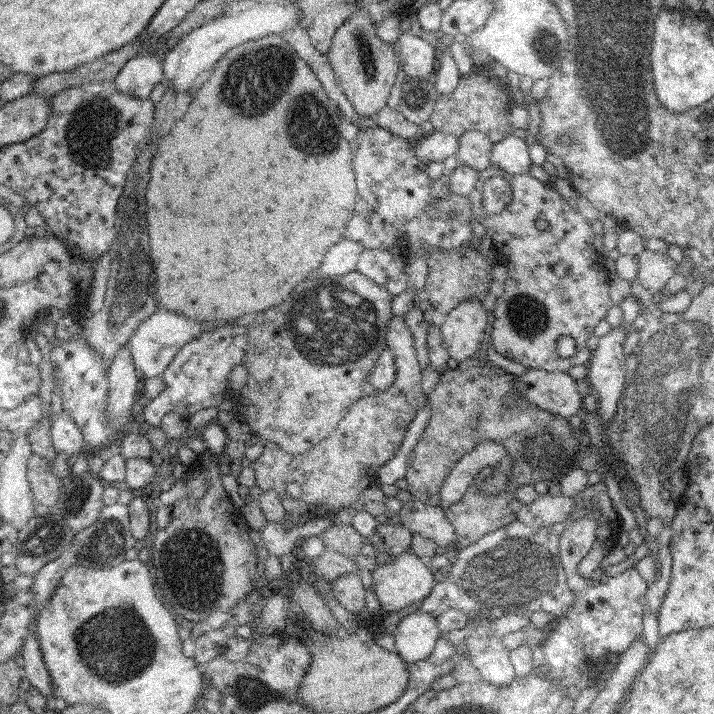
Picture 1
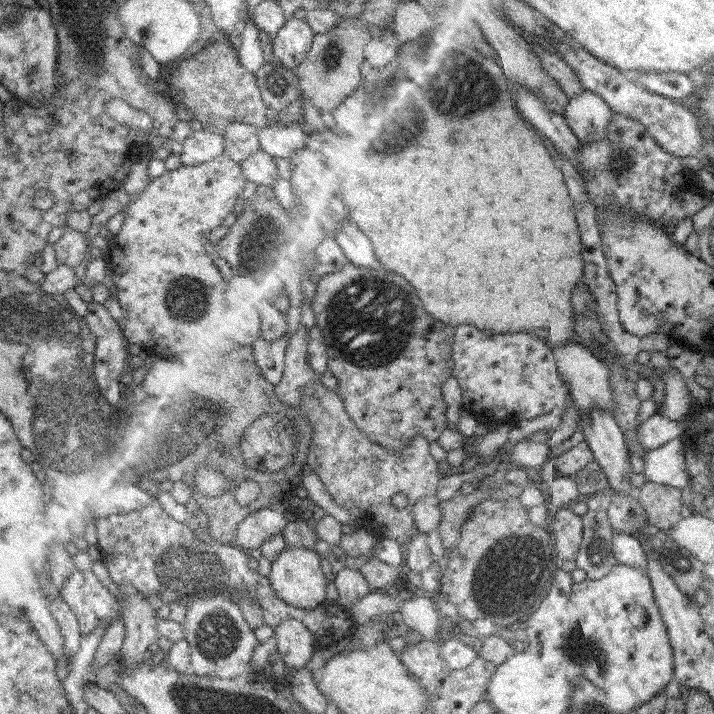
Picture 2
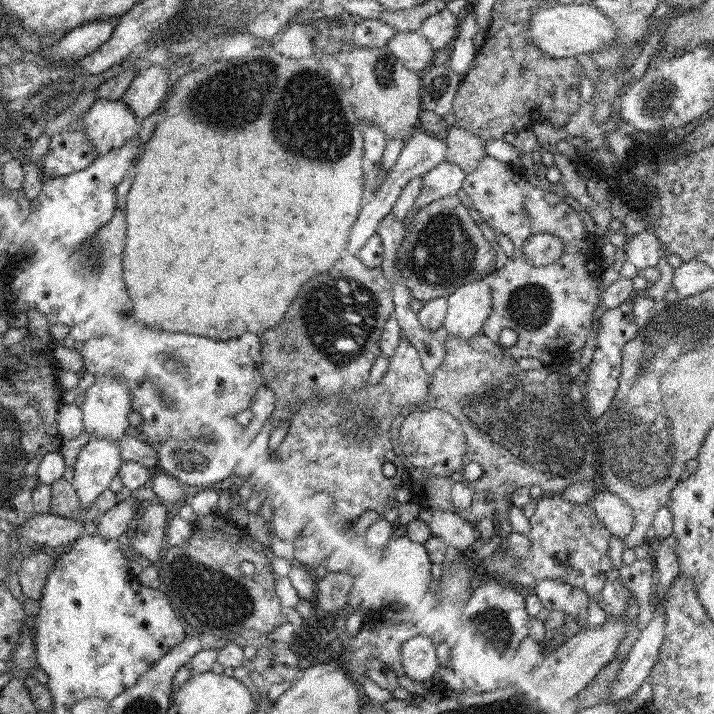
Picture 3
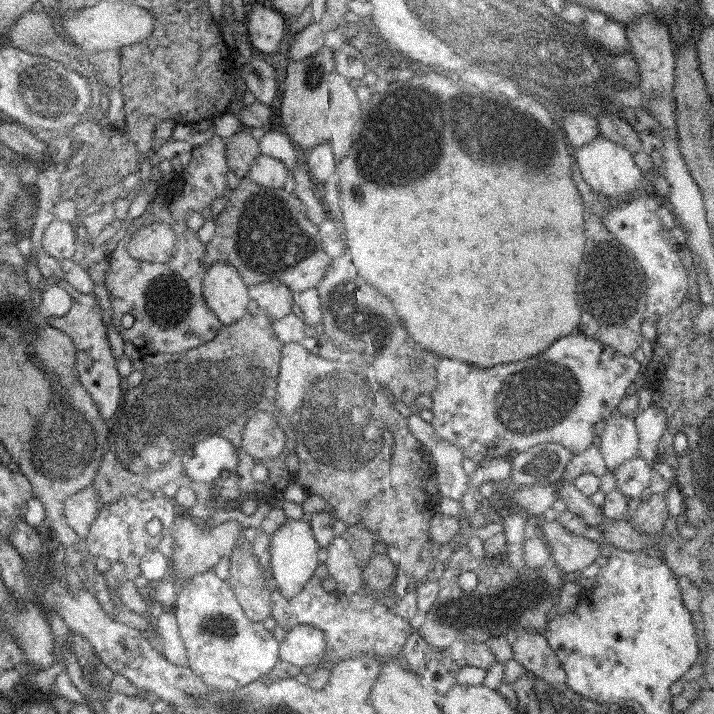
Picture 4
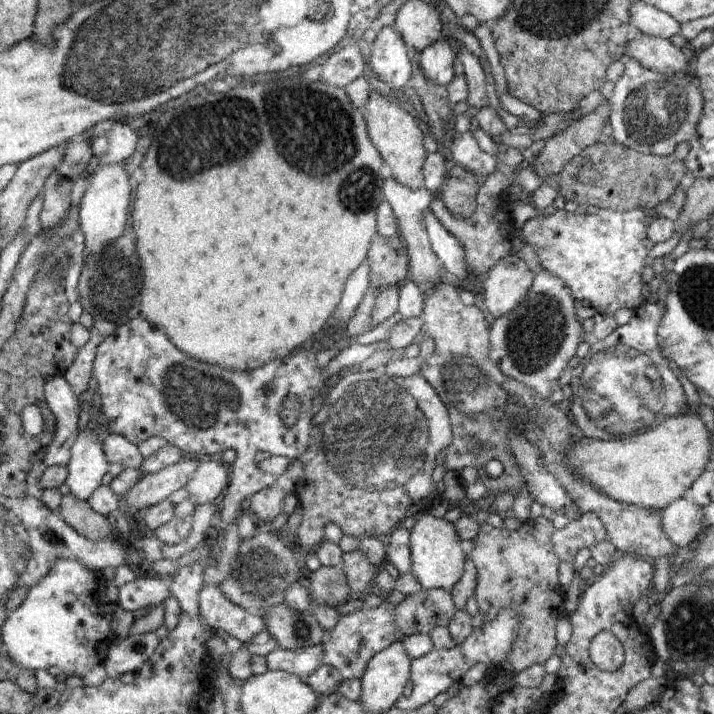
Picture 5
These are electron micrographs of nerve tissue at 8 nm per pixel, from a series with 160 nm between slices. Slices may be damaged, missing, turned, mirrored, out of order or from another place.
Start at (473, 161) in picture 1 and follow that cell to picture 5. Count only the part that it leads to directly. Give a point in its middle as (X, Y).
(458, 193)

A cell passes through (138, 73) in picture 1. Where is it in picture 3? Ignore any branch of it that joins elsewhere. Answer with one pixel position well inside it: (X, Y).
(110, 124)

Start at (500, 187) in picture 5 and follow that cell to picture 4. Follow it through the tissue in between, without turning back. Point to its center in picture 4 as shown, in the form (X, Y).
(263, 234)

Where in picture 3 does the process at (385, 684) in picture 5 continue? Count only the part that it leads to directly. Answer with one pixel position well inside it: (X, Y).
(419, 661)

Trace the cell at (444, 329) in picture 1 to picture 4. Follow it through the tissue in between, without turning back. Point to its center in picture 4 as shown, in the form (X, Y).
(225, 295)

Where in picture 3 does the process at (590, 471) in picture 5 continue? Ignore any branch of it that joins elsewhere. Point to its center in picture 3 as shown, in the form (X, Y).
(679, 377)

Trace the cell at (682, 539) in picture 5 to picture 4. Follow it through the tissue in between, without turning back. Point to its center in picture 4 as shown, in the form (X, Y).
(79, 509)

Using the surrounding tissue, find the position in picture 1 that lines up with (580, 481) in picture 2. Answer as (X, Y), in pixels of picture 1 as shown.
(130, 470)

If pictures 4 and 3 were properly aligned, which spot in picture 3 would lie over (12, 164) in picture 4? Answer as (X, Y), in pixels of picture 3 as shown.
(692, 172)

